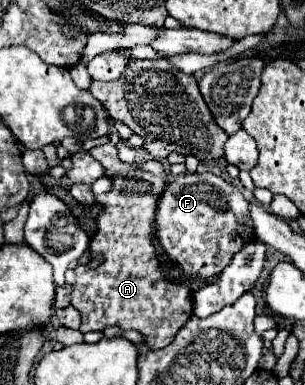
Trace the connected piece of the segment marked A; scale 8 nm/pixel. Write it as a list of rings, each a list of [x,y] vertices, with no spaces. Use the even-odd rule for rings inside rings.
[[[113,144],[95,146],[89,150],[105,168],[111,180],[111,190],[97,196],[101,212],[95,220],[97,232],[91,236],[91,258],[103,256],[97,268],[87,268],[77,274],[71,292],[71,306],[81,312],[81,332],[119,326],[121,330],[137,330],[145,336],[151,348],[165,348],[179,328],[193,316],[193,290],[167,278],[167,270],[155,248],[155,210],[167,186],[167,170],[159,160],[143,164],[125,164],[119,160]]]

